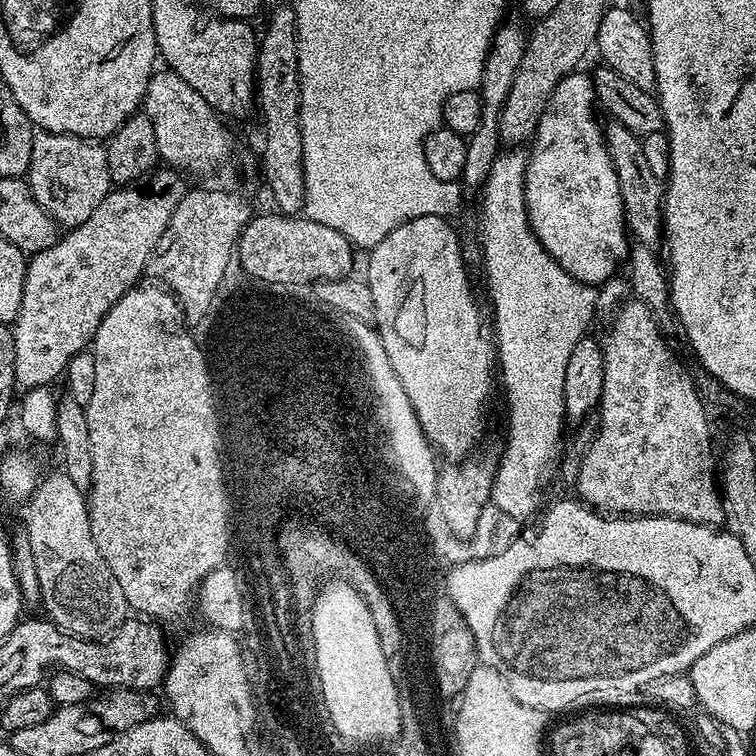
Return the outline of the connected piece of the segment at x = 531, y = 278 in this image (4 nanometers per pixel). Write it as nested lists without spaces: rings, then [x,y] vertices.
[[[505,151],[496,157],[494,166],[490,170],[487,185],[483,189],[483,192],[485,191],[484,197],[480,200],[480,248],[484,251],[484,272],[488,275],[488,296],[492,299],[492,312],[496,315],[494,343],[498,357],[498,372],[501,377],[504,375],[504,396],[508,399],[508,445],[505,446],[504,453],[500,456],[500,464],[498,460],[498,467],[495,469],[492,478],[492,495],[490,502],[494,506],[499,506],[503,511],[512,515],[514,519],[524,522],[527,521],[527,516],[530,515],[536,507],[538,507],[537,509],[541,507],[540,495],[543,494],[544,487],[547,486],[548,479],[552,476],[552,467],[555,466],[556,459],[560,456],[560,439],[564,436],[564,424],[566,425],[563,402],[563,383],[565,381],[566,362],[569,361],[570,352],[574,349],[575,343],[589,335],[590,330],[588,330],[588,327],[591,326],[592,319],[596,316],[597,289],[593,287],[593,285],[578,282],[578,278],[566,274],[566,270],[562,270],[562,266],[558,266],[558,262],[554,262],[554,258],[550,258],[550,254],[538,242],[538,238],[534,234],[534,230],[528,221],[528,211],[526,210],[524,179],[526,178],[526,170],[528,169],[528,156],[520,152],[523,151]]]

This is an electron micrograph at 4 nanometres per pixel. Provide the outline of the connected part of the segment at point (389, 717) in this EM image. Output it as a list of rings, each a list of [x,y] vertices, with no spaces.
[[[325,583],[317,591],[312,608],[317,670],[325,708],[338,736],[344,740],[360,742],[365,737],[392,736],[397,727],[396,694],[373,631],[375,624],[369,620],[371,610],[354,587],[336,583]]]

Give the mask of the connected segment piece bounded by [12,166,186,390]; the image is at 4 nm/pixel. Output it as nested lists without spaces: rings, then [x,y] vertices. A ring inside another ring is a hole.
[[[164,166],[152,172],[143,186],[117,187],[109,192],[106,198],[102,198],[98,210],[94,210],[94,214],[90,214],[86,222],[82,222],[76,228],[67,229],[56,240],[54,246],[35,253],[28,260],[26,282],[22,288],[22,306],[12,328],[17,389],[27,390],[55,385],[55,380],[59,381],[65,375],[70,360],[91,345],[110,306],[114,306],[114,302],[118,302],[122,294],[137,287],[139,280],[136,279],[155,257],[158,242],[166,226],[170,226],[170,218],[178,202],[182,202],[184,197],[186,185],[179,175],[179,171]]]

